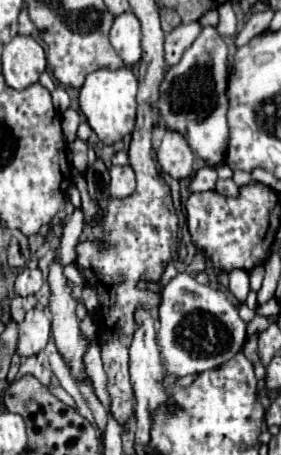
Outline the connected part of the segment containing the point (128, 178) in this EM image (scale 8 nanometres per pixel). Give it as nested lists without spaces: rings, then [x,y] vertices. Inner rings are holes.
[[[112,166],[110,176],[112,176],[112,182],[110,182],[112,198],[126,198],[134,192],[136,180],[134,180],[134,172],[130,166]]]

